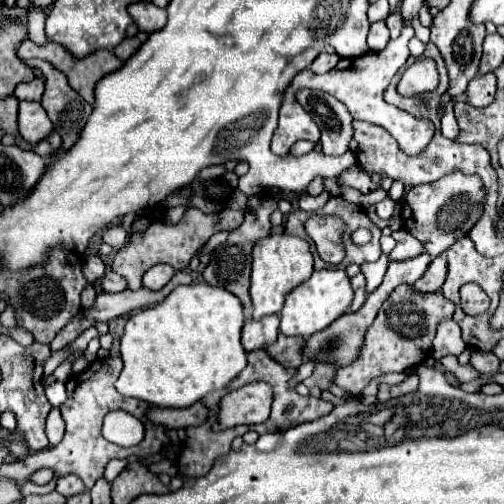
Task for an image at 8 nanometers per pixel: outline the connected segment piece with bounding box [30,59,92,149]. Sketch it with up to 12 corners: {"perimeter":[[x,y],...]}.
{"perimeter":[[30,61],[46,79],[42,107],[62,135],[78,139],[92,105],[54,65]]}

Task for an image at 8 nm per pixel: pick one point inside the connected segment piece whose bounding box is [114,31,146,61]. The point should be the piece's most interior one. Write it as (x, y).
(123, 50)

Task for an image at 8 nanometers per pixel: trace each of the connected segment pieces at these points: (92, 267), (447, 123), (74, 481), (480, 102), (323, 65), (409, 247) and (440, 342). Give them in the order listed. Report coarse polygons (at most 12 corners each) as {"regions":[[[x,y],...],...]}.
{"regions":[[[86,255],[82,273],[88,283],[104,277],[102,259]],[[446,103],[442,115],[442,133],[448,139],[460,135],[454,117],[454,103]],[[76,475],[58,481],[56,491],[64,497],[82,493],[84,483]],[[476,75],[468,83],[468,103],[486,107],[496,97],[496,75]],[[324,51],[310,65],[312,73],[328,73],[340,57]],[[406,229],[394,231],[390,261],[406,261],[424,251]],[[454,319],[440,321],[432,357],[466,349],[460,327]]]}

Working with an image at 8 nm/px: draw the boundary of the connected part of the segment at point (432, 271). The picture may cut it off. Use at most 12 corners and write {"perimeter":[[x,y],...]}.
{"perimeter":[[444,255],[432,259],[426,273],[412,287],[440,291],[446,271]]}

